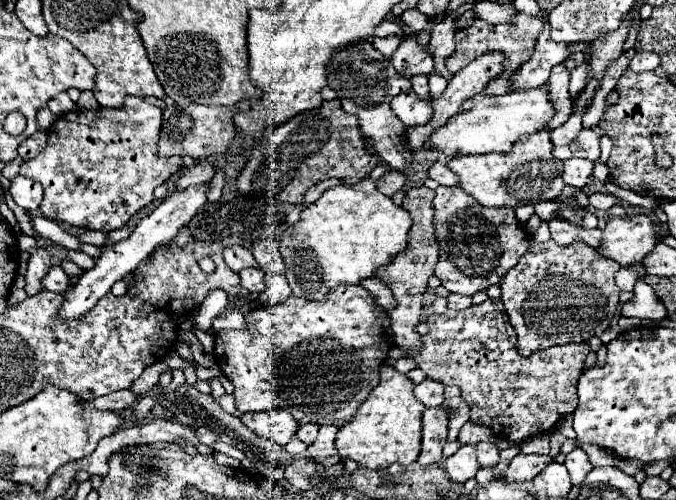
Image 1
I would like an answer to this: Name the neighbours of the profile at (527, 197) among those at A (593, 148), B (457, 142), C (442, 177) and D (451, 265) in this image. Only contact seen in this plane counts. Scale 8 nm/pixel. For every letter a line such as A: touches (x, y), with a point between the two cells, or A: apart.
A: touches (555, 156)
B: touches (501, 151)
C: touches (453, 174)
D: touches (480, 202)

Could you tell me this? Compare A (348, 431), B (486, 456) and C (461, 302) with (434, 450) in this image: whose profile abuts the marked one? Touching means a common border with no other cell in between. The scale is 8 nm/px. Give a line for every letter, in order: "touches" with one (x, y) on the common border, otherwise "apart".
A: touches (421, 434)
B: apart
C: apart

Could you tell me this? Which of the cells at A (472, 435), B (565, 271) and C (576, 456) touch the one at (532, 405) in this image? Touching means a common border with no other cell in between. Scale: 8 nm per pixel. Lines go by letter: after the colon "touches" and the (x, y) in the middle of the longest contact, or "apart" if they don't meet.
A: touches (486, 425)
B: touches (534, 350)
C: apart

